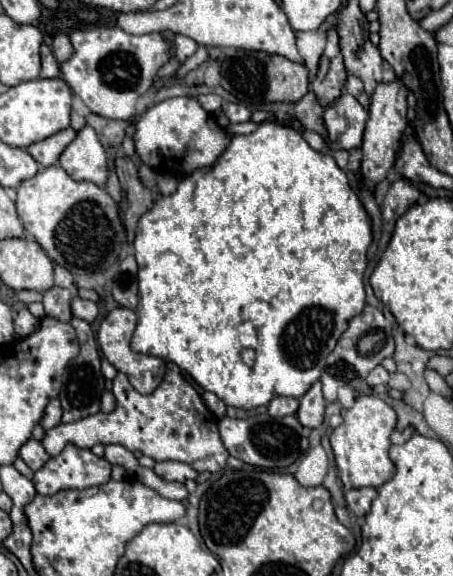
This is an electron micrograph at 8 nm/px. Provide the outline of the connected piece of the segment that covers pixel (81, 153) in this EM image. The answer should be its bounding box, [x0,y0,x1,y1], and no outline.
[61,125,109,187]

